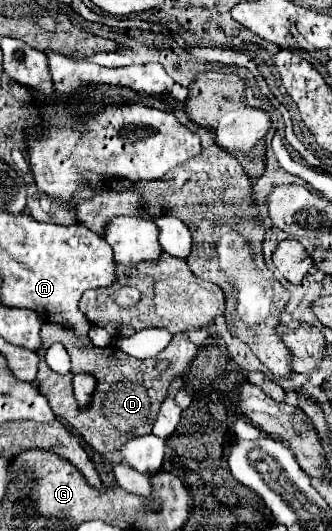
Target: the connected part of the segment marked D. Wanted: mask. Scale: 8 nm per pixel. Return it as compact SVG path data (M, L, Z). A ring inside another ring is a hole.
M44 323L40 329L40 339L42 339L42 345L36 351L36 355L40 359L38 373L36 373L40 393L48 397L52 411L58 417L66 419L68 425L72 425L84 437L84 441L102 455L112 453L116 447L120 447L120 443L124 443L124 439L152 433L152 423L168 393L168 385L174 381L174 377L178 377L186 371L186 367L192 363L192 359L196 357L196 351L198 351L198 347L194 343L190 343L188 335L180 333L180 335L174 335L172 341L168 343L168 347L164 351L160 351L156 357L136 359L114 345L100 349L100 347L92 345L90 339L76 339L76 335L72 335L72 331L64 331L64 327L56 327L56 323ZM52 343L62 343L66 347L66 351L70 355L70 363L72 363L68 375L58 375L46 365L44 353ZM158 361L168 361L168 367L158 369L156 367ZM76 373L94 373L94 379L96 379L94 399L92 399L90 407L86 407L86 409L80 409L74 399L72 377Z

